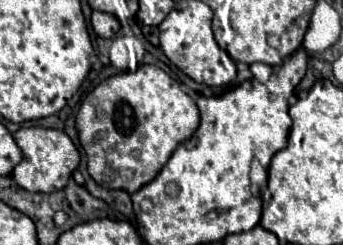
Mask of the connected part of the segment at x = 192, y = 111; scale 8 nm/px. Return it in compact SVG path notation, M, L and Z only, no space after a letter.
M144 64L137 71L123 71L101 81L81 103L75 115L79 143L87 155L89 175L107 189L123 189L135 193L157 177L161 167L169 161L179 143L189 139L199 127L199 109L177 81L152 64Z

